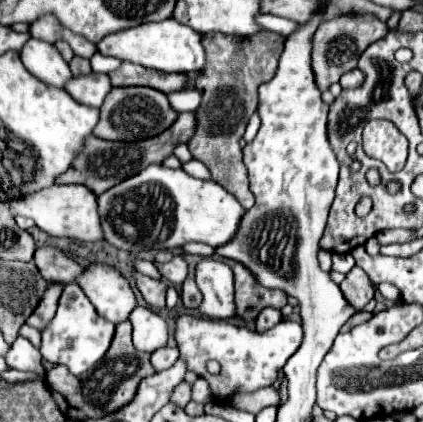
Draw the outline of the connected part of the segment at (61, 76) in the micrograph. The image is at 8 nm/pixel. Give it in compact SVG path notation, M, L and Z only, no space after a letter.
M30 38L24 44L20 58L22 58L22 64L26 66L26 70L48 86L64 88L66 82L72 78L70 66L62 60L60 52L48 42Z

